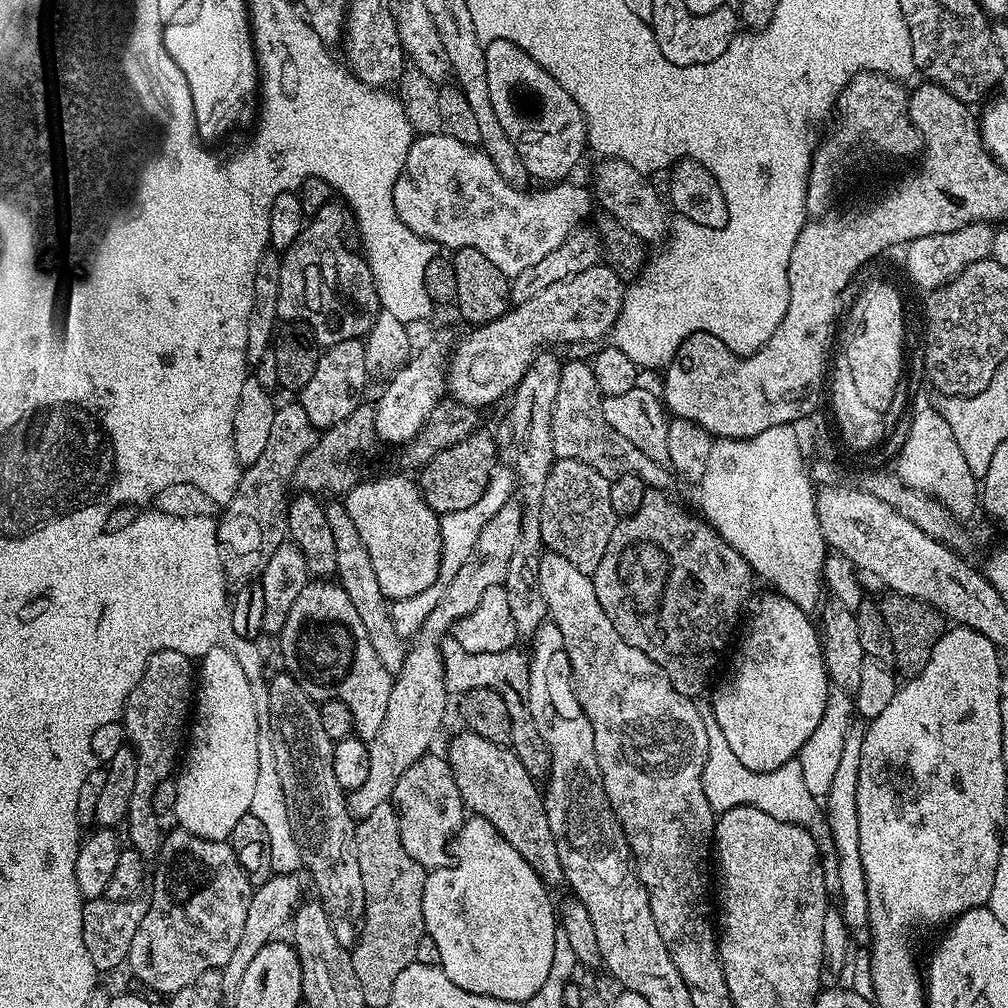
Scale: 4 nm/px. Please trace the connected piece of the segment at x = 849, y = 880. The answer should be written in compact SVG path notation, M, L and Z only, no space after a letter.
M852 730L842 747L842 758L839 759L838 770L826 797L826 815L830 834L834 838L834 850L838 854L838 874L835 887L840 887L840 904L838 910L844 916L844 922L849 930L868 928L868 903L866 902L866 878L862 870L862 858L858 850L858 806L856 805L856 787L858 786L858 766L862 750L863 735Z

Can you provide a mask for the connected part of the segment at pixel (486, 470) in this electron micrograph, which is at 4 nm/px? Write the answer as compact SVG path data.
M483 430L469 434L465 440L450 445L437 452L427 464L419 469L418 483L424 493L424 500L437 514L447 514L454 510L466 510L482 498L488 485L496 460L496 444L492 436Z

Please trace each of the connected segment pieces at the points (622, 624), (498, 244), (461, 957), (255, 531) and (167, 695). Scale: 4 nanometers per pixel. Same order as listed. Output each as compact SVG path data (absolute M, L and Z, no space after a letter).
M645 499L644 505L634 515L617 519L606 552L602 555L596 572L591 575L594 590L598 594L598 602L602 602L602 610L606 610L614 630L618 630L620 637L630 642L630 646L645 652L670 678L674 690L689 698L696 698L696 695L707 686L708 679L711 678L712 671L715 670L716 663L720 660L720 655L727 650L728 643L732 640L732 631L735 630L736 623L740 620L740 611L743 610L744 603L746 603L745 608L749 603L748 591L752 588L752 580L754 581L754 573L750 565L742 558L742 554L738 554L738 550L729 546L707 520L699 515L696 516L683 512L678 505L671 504L668 500Z
M417 135L404 159L398 182L394 182L392 197L398 218L410 231L427 237L441 249L478 250L478 254L486 254L504 276L514 278L522 274L522 270L542 262L550 250L558 250L558 246L587 221L584 219L593 215L594 196L589 189L587 192L584 188L575 188L572 182L556 182L545 188L548 188L545 192L524 192L528 190L506 182L483 150L463 144L456 137Z
M473 815L461 824L452 838L450 856L452 861L448 867L433 868L425 875L424 893L422 894L424 931L430 944L432 940L433 946L436 947L437 958L435 957L435 959L438 961L438 967L444 971L446 978L450 978L450 982L454 982L454 986L458 986L462 990L523 1005L531 996L538 994L538 990L542 986L542 982L546 982L546 974L550 974L550 966L554 962L554 938L558 931L558 912L554 906L552 909L552 900L548 897L549 889L541 882L540 875L532 869L530 862L526 862L522 858L522 854L518 854L518 850L514 850L514 846L510 846L510 842L506 842L506 838L502 838L502 834L489 820L483 820L480 816Z
M298 402L284 405L281 403L277 407L274 422L270 426L270 438L266 442L266 450L262 450L258 462L249 464L243 469L240 484L236 487L232 501L225 506L216 521L216 536L220 540L221 549L225 553L232 552L234 559L244 563L246 571L258 574L266 566L266 562L270 562L270 554L274 554L274 550L278 550L278 546L285 543L288 484L290 488L298 462L302 462L302 458L315 446L317 439L318 429L312 425L310 418L306 418L306 412Z
M178 650L155 652L148 659L142 678L138 678L138 686L130 690L124 703L122 723L127 743L136 753L136 773L126 817L127 827L156 828L159 826L161 817L154 810L152 795L158 787L158 782L169 779L177 767L178 757L182 752L180 731L183 728L185 731L189 723L190 701L193 696L194 664L186 654L178 654Z

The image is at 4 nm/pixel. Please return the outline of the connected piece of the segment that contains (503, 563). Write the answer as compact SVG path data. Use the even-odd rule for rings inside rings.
M509 502L494 514L482 526L482 534L478 534L478 542L474 542L474 550L470 550L470 558L454 574L454 578L444 588L444 593L438 598L434 610L426 618L426 622L421 626L420 631L416 633L407 649L404 665L400 672L395 673L390 690L390 702L386 702L386 718L382 718L382 726L378 730L376 737L368 744L368 753L370 754L370 771L367 774L366 782L358 786L358 790L347 793L348 812L357 820L362 821L366 814L370 814L378 806L389 803L392 798L394 786L398 784L398 778L414 766L414 762L421 760L423 756L429 755L432 743L436 740L436 735L440 732L440 723L444 720L444 711L448 708L448 699L450 693L447 684L444 683L444 662L441 642L445 639L444 631L451 629L466 614L470 614L482 602L482 594L490 590L490 586L501 586L506 578L506 566L510 566L510 557L514 555L514 545L518 543L520 531L522 530L522 518L524 517L521 505L515 502Z

